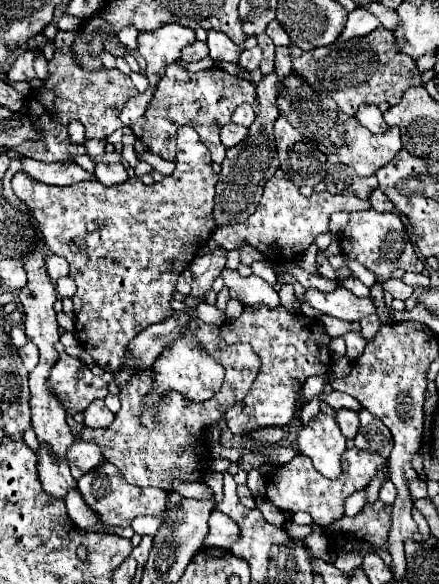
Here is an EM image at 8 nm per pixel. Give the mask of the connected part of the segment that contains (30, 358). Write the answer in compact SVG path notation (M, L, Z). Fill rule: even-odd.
M26 342L24 346L18 348L18 356L22 358L22 364L26 366L28 372L36 368L36 364L38 364L38 348L36 348L36 344Z

